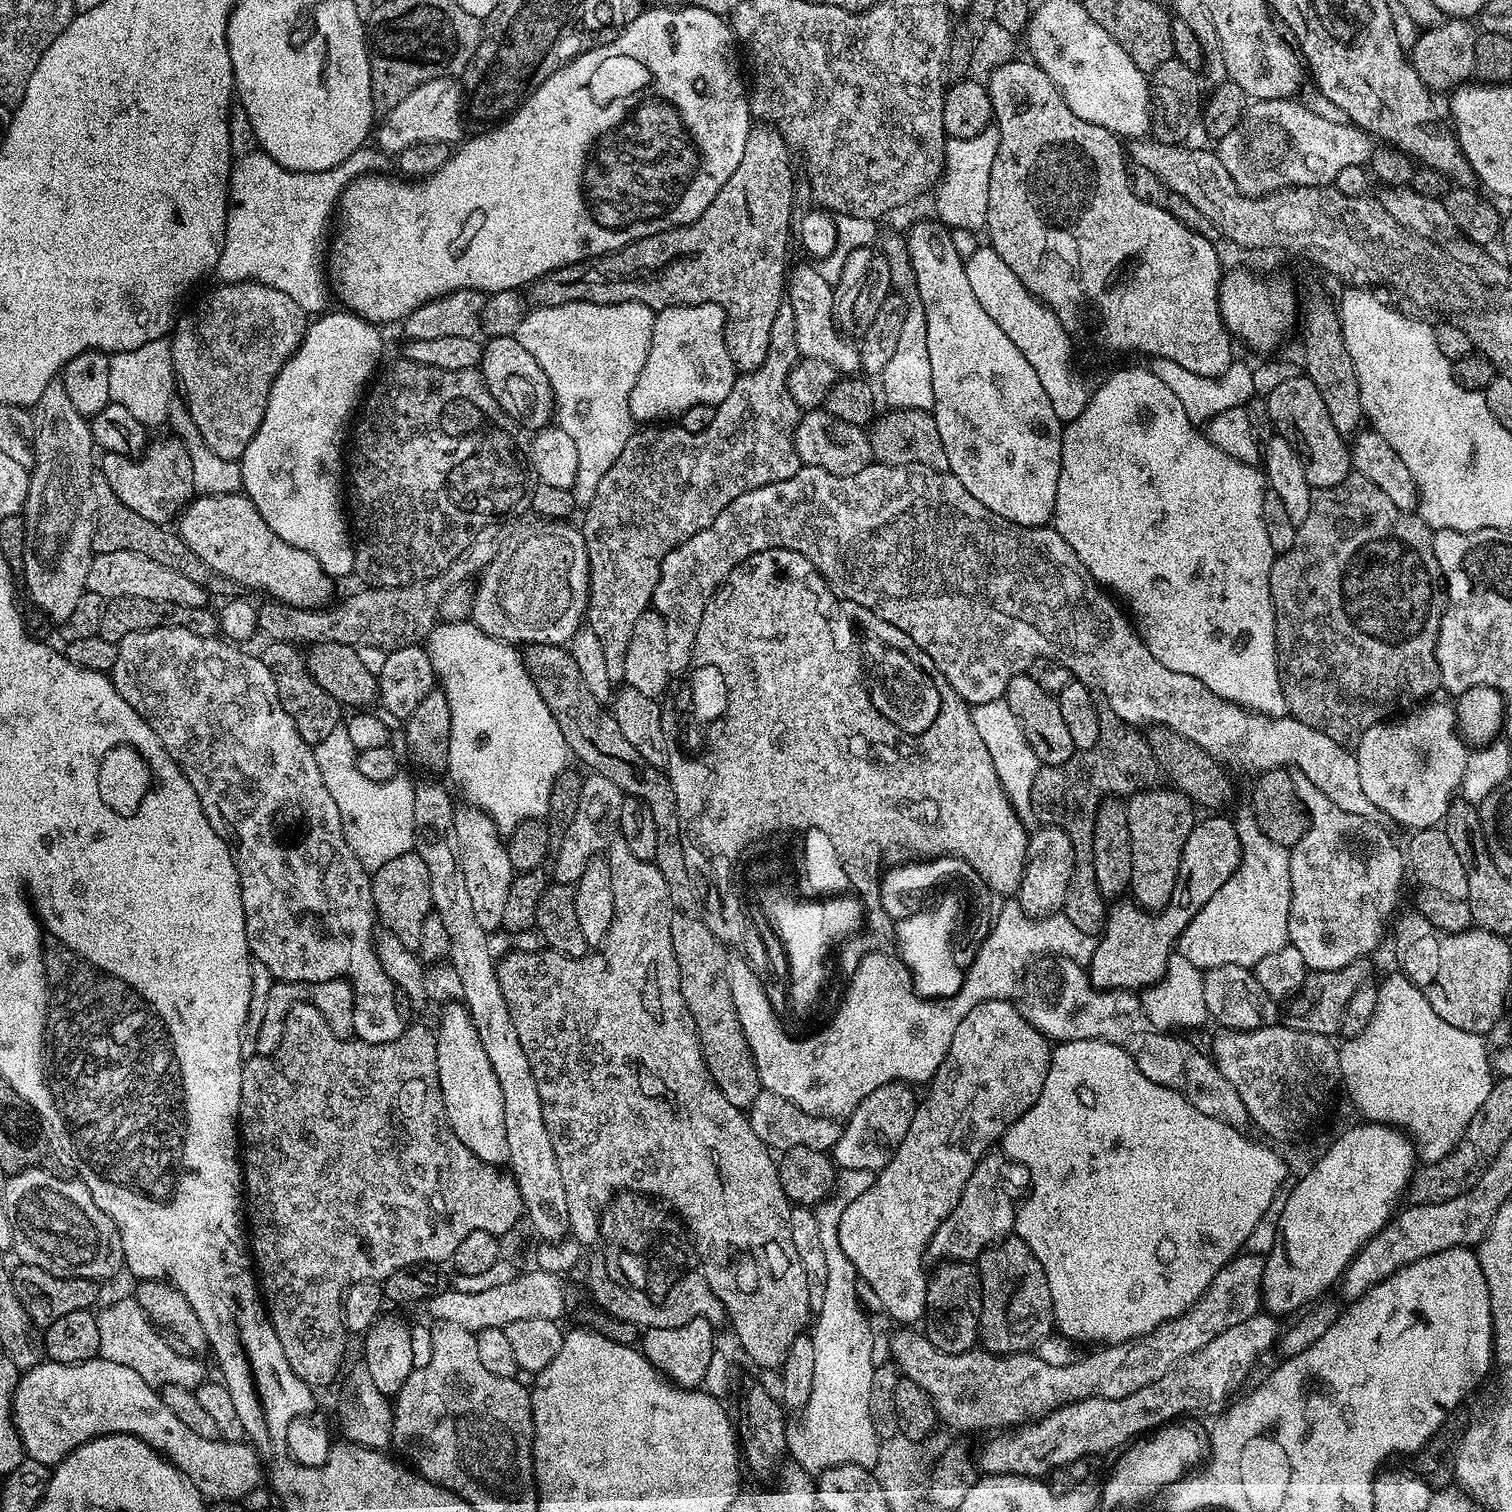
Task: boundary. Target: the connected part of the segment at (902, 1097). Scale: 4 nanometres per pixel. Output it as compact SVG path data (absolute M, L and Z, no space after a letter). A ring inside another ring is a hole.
M897 1082L874 1090L861 1102L840 1129L838 1142L831 1148L830 1155L837 1169L866 1170L877 1173L894 1158L906 1130L910 1130L912 1116L916 1112L918 1096L907 1083Z

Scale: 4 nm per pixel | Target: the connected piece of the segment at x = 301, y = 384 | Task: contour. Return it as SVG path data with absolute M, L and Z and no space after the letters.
M347 310L339 311L317 315L313 319L316 321L307 325L303 342L282 366L270 390L262 426L258 426L254 438L250 438L250 446L246 446L238 461L243 495L250 497L258 514L266 518L266 526L270 526L270 530L274 530L282 542L309 552L322 566L325 574L333 578L351 577L356 566L354 536L350 531L346 496L342 491L342 457L346 452L354 413L361 403L366 385L377 371L376 363L384 348L384 340L380 337L381 329L377 325Z

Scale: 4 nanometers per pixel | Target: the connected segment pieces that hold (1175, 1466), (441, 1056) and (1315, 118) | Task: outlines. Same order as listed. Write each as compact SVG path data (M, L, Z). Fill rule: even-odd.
M1188 1416L1171 1421L1160 1428L1155 1429L1150 1435L1131 1443L1120 1455L1122 1455L1113 1466L1108 1478L1100 1489L1100 1504L1108 1510L1120 1510L1122 1508L1134 1508L1148 1498L1167 1489L1176 1480L1181 1479L1192 1466L1196 1465L1200 1458L1205 1457L1208 1448L1208 1430L1197 1417Z
M445 1003L440 1016L440 1032L435 1033L438 1058L438 1082L446 1118L454 1134L478 1159L500 1166L508 1159L506 1146L506 1113L502 1110L502 1092L498 1078L490 1067L490 1058L482 1050L482 1038L474 1030L463 1003Z
M1290 98L1249 103L1238 126L1234 126L1234 130L1230 130L1230 134L1226 134L1226 138L1218 142L1222 166L1226 166L1226 174L1230 174L1234 186L1238 186L1244 196L1268 196L1284 188L1322 188L1335 181L1338 170L1364 166L1371 161L1374 140L1367 132L1351 122L1327 120L1326 117L1294 103L1296 102Z

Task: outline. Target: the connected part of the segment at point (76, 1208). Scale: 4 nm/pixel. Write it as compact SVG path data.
M43 1167L25 1168L22 1172L11 1173L6 1182L6 1214L10 1214L10 1226L14 1230L12 1252L17 1256L15 1259L30 1266L42 1266L42 1270L62 1278L105 1282L118 1275L124 1268L124 1251L114 1222L98 1210L98 1202L94 1202L90 1190L79 1178L63 1180L52 1172L44 1171L48 1170Z

